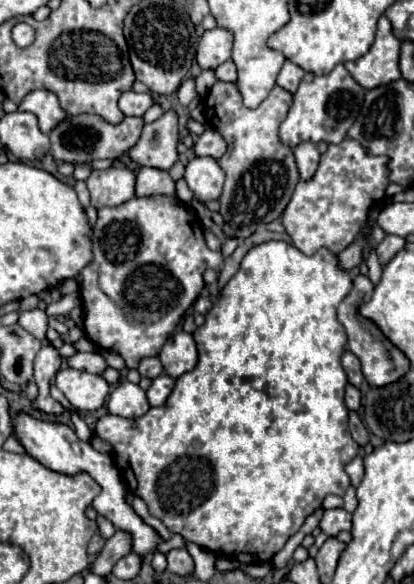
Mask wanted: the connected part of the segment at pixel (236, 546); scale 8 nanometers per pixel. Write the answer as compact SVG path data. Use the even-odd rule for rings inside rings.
M269 240L257 244L255 248L251 248L251 252L247 252L243 264L239 266L239 272L225 284L225 288L219 294L219 300L205 314L205 324L193 332L199 350L199 362L191 372L185 372L177 378L175 388L167 398L167 402L159 408L151 408L145 416L139 418L121 418L115 414L105 414L103 418L99 418L95 434L113 446L113 456L119 474L127 482L129 490L147 502L149 512L155 518L159 518L169 532L181 534L185 540L195 542L201 548L211 550L215 554L227 558L233 556L243 564L271 562L271 558L285 546L285 542L301 528L305 518L321 506L325 496L345 494L349 486L349 476L345 474L345 466L357 456L359 446L351 438L347 428L349 410L343 400L347 374L341 366L341 354L347 348L347 334L337 320L337 306L349 294L351 286L353 280L349 272L339 266L337 254L327 248L319 248L313 256L305 256L301 250L283 240Z

